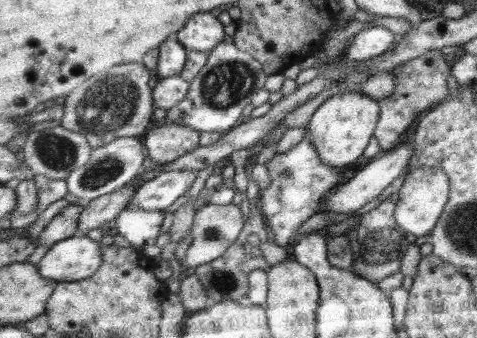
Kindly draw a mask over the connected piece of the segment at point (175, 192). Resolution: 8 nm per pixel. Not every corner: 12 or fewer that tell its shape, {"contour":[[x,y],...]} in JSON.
{"contour":[[166,171],[129,202],[161,211],[182,197],[198,171]]}

